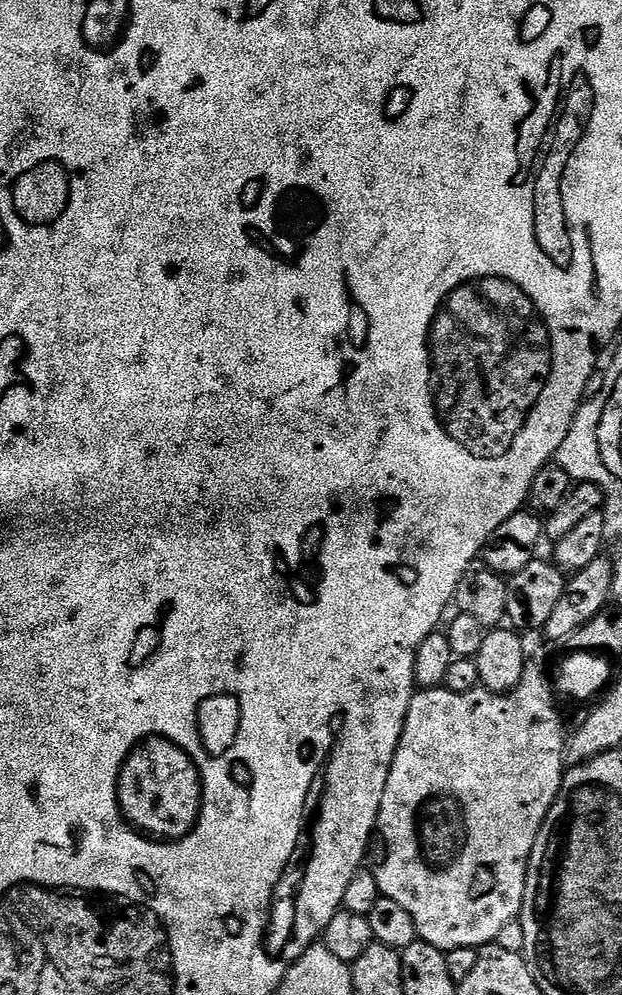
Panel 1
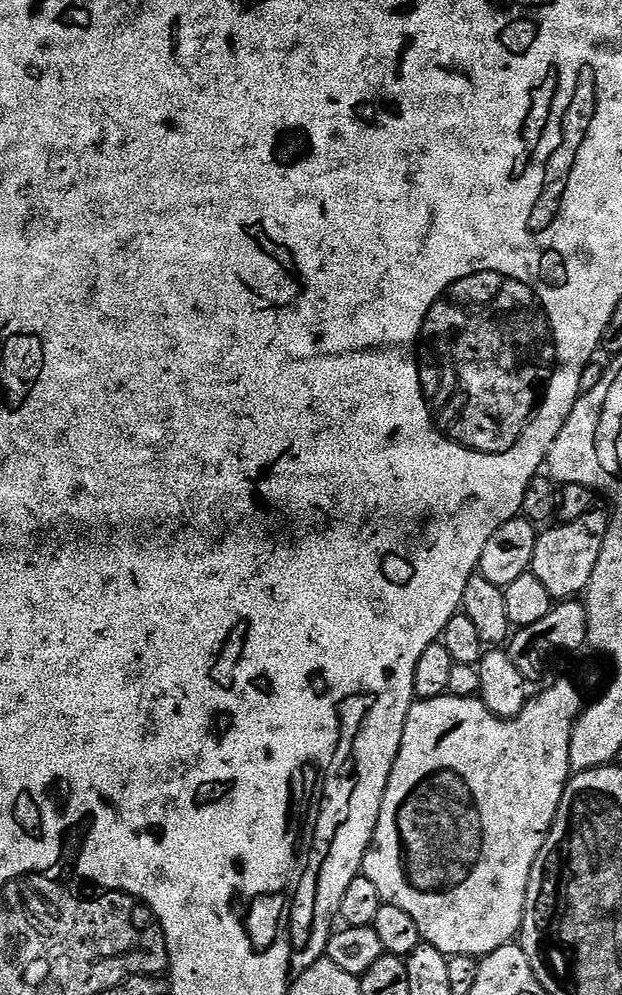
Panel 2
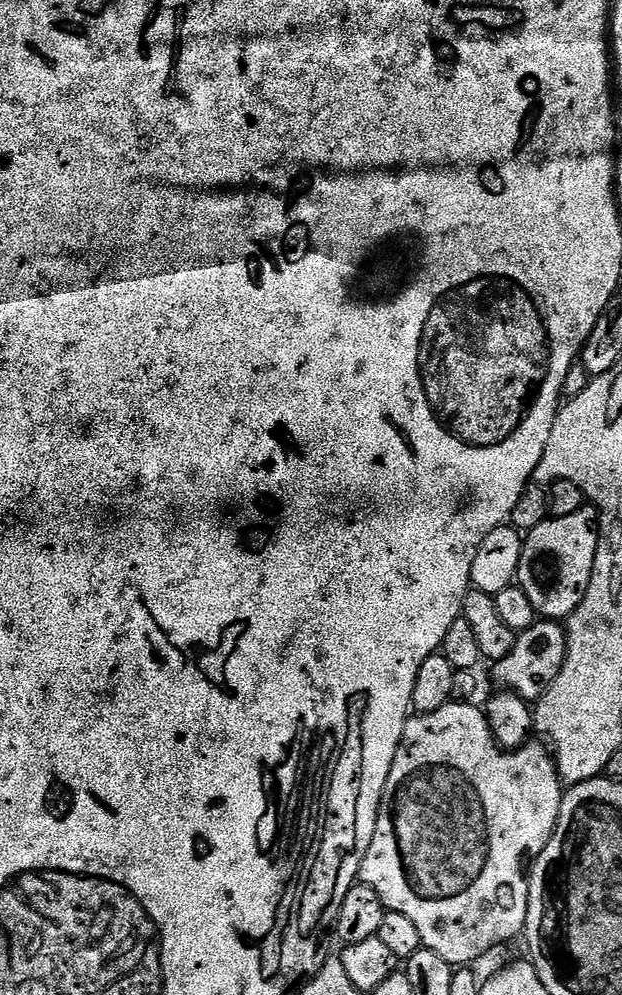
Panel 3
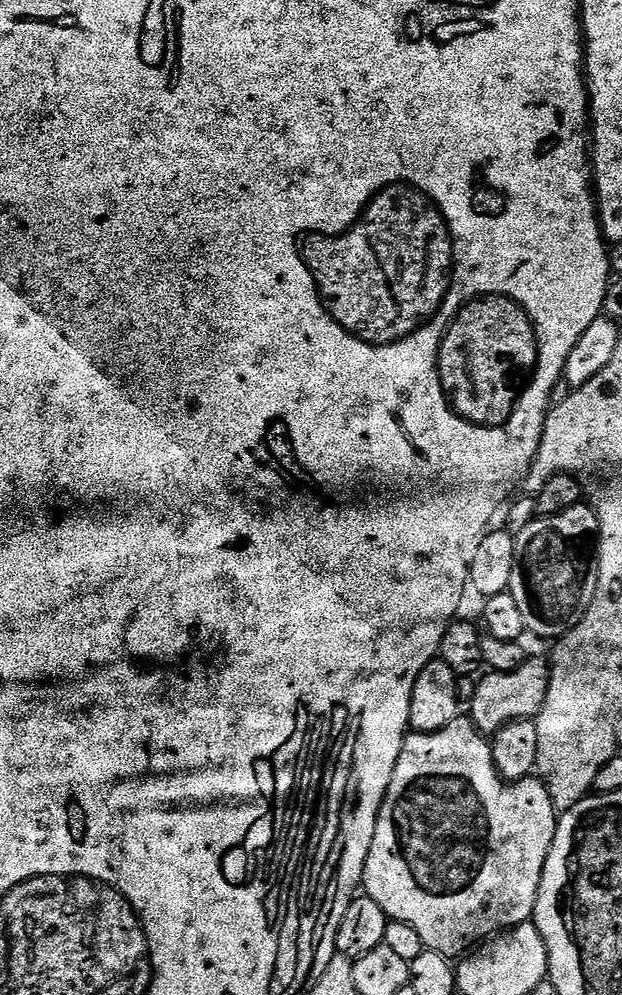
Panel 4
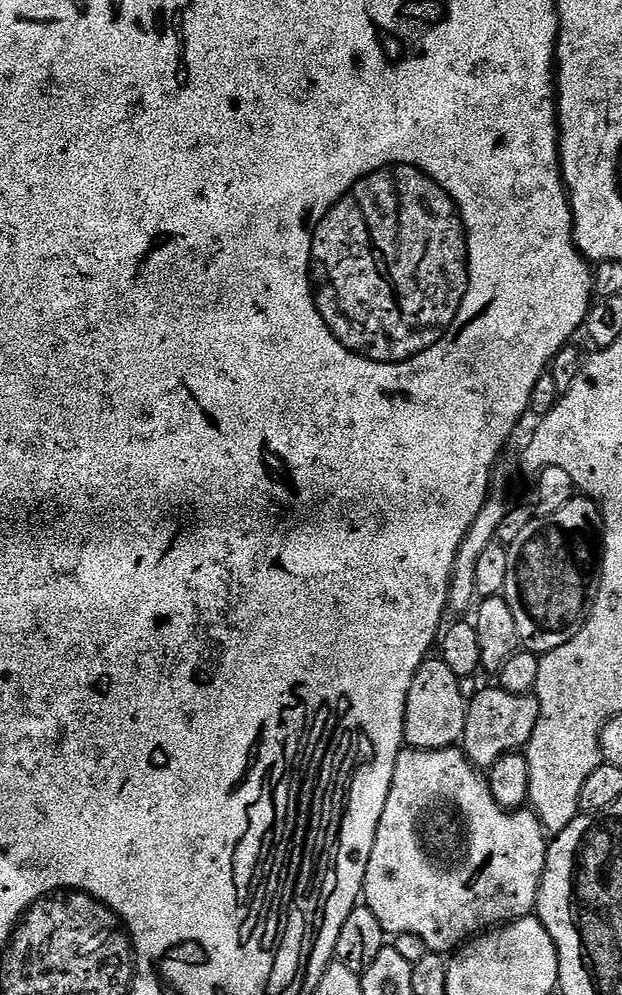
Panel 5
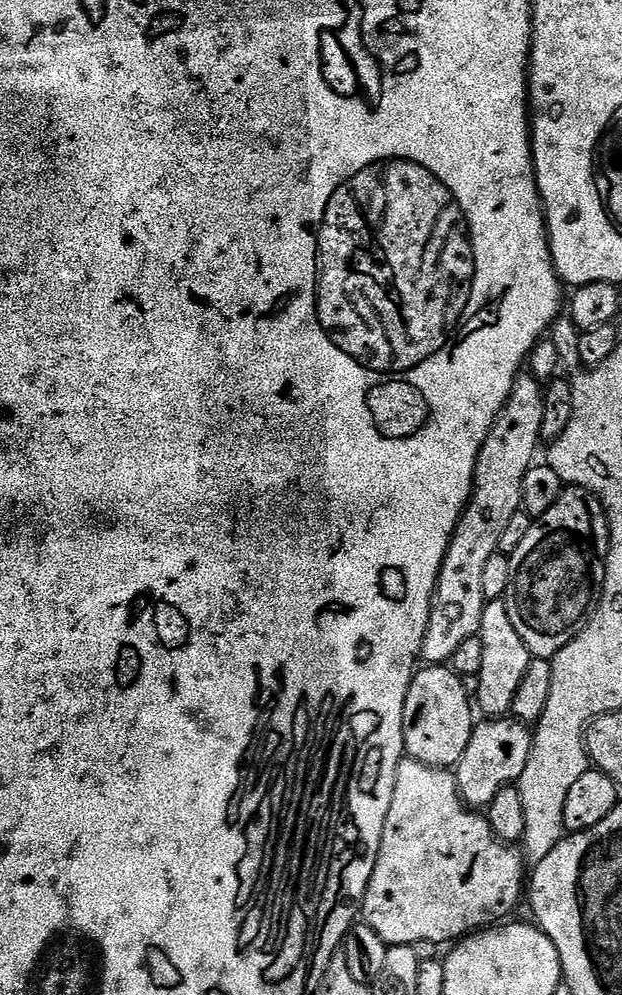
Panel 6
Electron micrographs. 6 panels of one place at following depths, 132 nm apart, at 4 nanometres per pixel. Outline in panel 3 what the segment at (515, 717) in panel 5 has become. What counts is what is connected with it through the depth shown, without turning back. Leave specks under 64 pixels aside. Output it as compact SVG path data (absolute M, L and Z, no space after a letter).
M540 618L534 626L530 626L530 630L517 635L514 650L506 654L506 658L491 665L492 676L500 683L501 689L517 692L522 699L535 702L544 697L550 686L554 686L554 678L558 678L567 653L568 633L565 625L555 620Z

